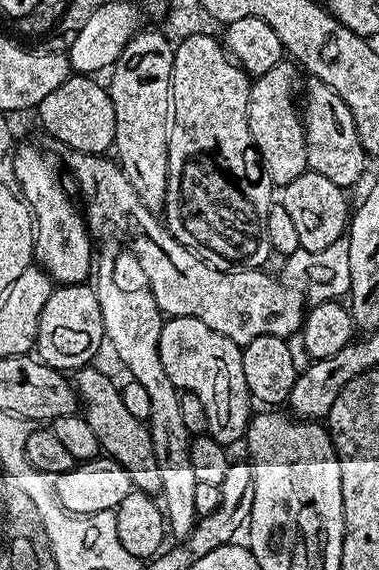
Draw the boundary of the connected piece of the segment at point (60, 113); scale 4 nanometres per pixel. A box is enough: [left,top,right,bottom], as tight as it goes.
[35,75,115,155]

